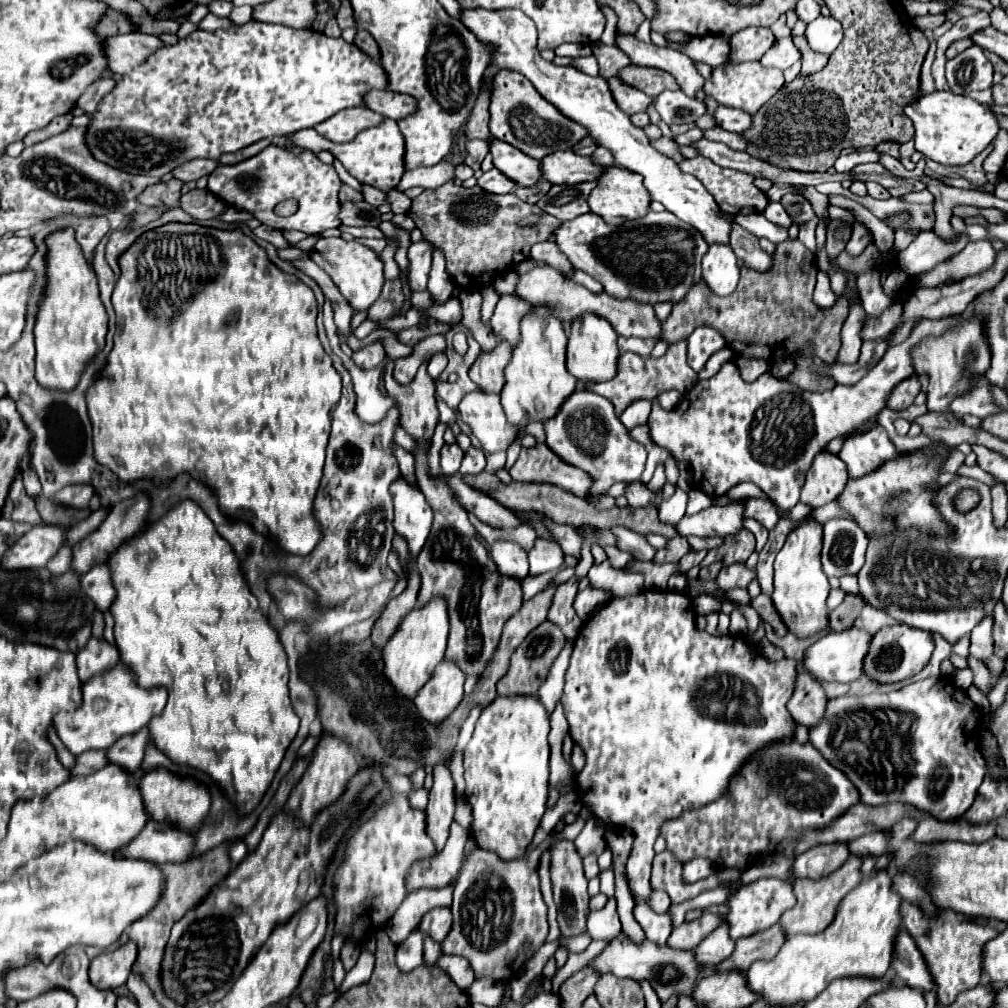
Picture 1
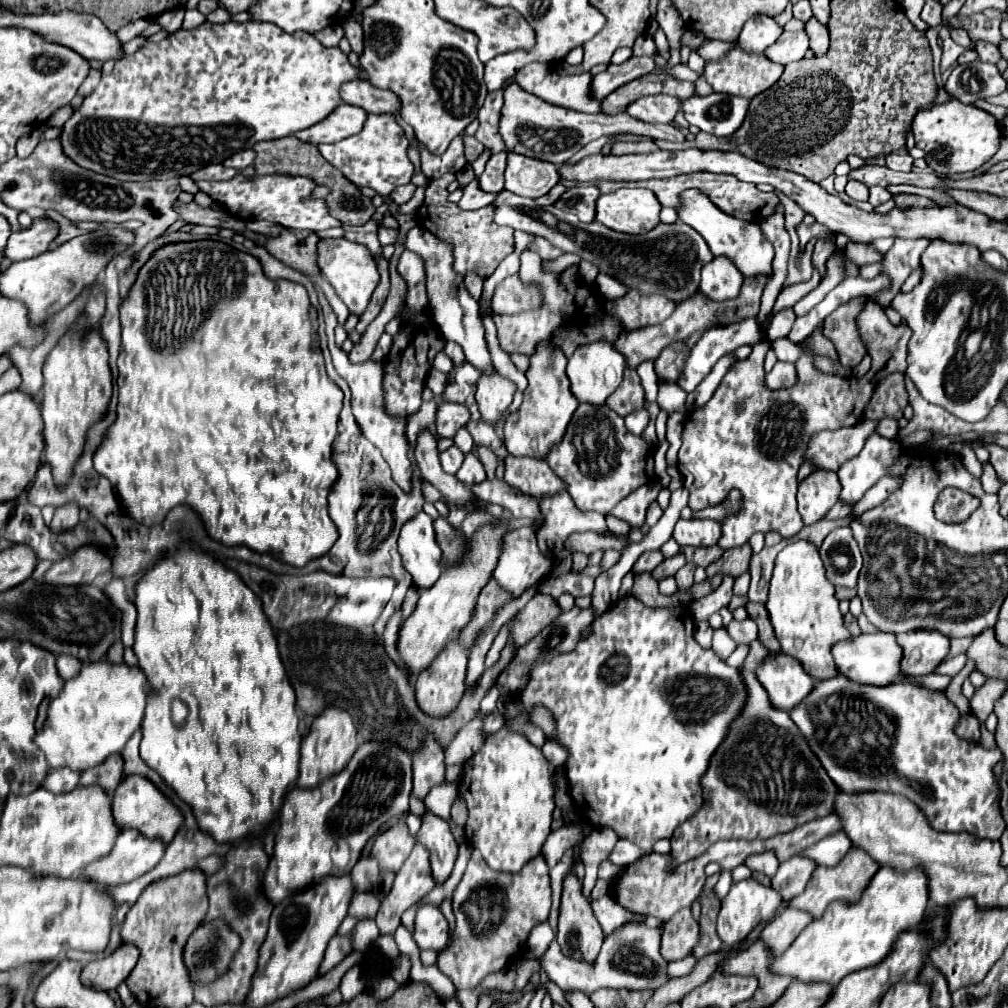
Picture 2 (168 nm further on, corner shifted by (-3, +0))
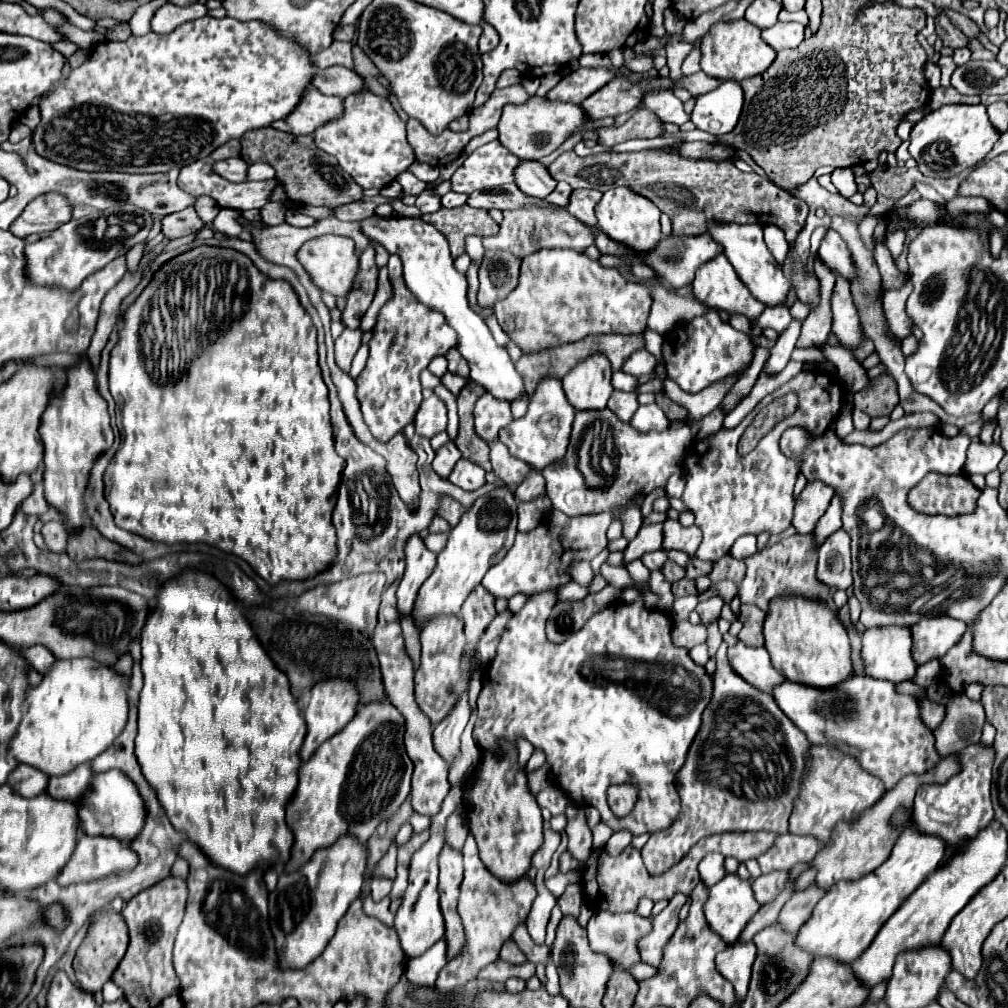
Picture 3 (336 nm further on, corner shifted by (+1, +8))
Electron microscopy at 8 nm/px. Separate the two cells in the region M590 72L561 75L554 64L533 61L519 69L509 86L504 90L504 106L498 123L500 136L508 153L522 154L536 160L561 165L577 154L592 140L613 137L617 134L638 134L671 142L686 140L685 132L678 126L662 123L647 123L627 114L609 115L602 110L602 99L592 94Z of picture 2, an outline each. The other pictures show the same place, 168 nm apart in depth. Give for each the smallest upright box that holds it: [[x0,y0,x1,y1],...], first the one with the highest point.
[[512,61,602,114],[498,80,686,166]]

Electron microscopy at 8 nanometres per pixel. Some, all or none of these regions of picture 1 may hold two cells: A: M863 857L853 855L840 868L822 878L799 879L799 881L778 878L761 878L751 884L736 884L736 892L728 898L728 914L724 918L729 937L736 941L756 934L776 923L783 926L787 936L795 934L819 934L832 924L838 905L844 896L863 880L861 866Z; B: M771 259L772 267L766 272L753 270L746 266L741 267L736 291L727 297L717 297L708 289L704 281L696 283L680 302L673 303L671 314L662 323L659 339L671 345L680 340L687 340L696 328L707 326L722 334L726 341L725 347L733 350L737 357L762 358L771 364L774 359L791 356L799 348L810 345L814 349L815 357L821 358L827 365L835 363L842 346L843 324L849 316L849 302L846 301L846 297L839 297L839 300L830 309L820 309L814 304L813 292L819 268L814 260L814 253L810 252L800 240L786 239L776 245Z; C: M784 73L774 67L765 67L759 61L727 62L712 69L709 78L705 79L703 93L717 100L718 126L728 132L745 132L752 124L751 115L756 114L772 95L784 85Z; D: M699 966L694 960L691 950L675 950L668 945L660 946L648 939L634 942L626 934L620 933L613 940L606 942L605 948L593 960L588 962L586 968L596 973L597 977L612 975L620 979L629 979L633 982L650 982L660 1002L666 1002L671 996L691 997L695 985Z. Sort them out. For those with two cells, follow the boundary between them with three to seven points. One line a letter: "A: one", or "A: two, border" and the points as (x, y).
A: two, border (792, 881), (795, 904), (779, 917), (779, 922)
B: one
C: two, border (717, 105), (720, 103), (730, 105), (751, 114)
D: one

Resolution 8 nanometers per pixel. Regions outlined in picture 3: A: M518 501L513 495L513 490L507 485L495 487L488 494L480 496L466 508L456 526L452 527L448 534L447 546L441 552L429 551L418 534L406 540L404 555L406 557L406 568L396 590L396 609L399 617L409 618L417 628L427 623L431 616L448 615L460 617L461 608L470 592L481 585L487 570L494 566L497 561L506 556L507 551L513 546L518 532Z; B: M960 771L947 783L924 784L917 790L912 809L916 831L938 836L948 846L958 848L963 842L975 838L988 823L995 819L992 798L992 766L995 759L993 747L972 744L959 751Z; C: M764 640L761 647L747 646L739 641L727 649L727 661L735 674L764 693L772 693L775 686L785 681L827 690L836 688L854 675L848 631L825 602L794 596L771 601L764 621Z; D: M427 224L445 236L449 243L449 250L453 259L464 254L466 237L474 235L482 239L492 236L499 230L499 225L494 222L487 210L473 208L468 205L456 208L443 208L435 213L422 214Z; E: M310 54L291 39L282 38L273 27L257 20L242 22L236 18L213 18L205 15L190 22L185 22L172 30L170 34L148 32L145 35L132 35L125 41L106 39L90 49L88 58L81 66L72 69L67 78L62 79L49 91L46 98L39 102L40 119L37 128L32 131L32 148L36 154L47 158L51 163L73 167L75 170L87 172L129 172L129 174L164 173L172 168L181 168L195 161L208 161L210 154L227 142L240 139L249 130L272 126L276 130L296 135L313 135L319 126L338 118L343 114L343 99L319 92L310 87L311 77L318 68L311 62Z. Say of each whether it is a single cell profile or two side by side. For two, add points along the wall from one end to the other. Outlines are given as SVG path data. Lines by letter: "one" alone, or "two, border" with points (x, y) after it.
A: two, border (437, 554), (434, 567), (420, 585), (414, 604), (413, 612), (423, 623)
B: one
C: two, border (764, 646), (770, 663), (785, 680)
D: one
E: two, border (309, 87), (302, 93), (298, 103), (290, 112), (271, 125)

